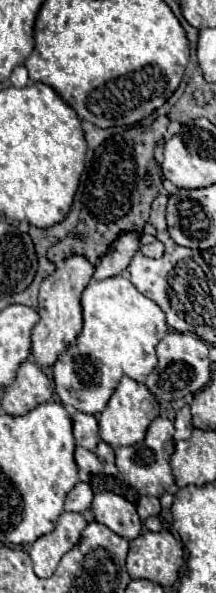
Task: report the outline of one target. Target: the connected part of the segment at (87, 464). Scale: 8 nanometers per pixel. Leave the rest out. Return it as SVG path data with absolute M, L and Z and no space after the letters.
M76 448L74 460L76 460L76 466L78 466L82 476L92 476L92 474L100 474L102 472L102 464L96 458L96 454L86 450L86 448Z

